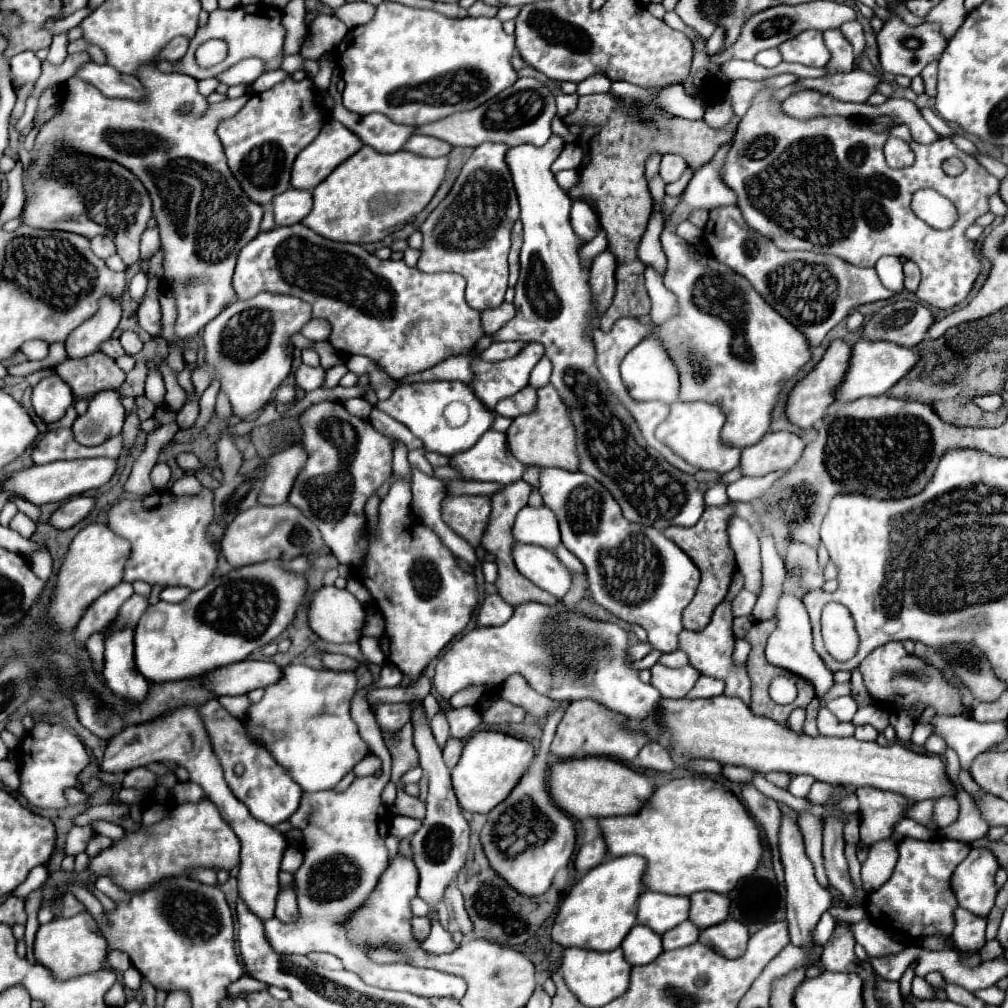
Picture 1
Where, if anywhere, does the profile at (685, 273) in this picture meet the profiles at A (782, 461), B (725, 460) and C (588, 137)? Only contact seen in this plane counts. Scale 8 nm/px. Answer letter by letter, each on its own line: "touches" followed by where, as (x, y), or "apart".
A: touches (757, 442)
B: touches (724, 420)
C: touches (714, 154)

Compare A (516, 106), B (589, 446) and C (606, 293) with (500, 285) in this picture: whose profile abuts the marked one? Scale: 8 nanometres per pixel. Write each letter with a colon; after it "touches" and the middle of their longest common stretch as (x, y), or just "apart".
A: touches (492, 141)
B: touches (512, 183)
C: apart

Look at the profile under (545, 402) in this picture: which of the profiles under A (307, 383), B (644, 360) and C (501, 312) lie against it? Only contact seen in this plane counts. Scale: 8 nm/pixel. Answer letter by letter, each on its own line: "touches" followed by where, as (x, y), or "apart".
A: apart
B: apart
C: apart

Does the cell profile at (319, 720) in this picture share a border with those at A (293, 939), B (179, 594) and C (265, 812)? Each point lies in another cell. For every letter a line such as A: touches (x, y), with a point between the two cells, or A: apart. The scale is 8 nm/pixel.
A: touches (356, 723)
B: apart
C: touches (271, 754)

